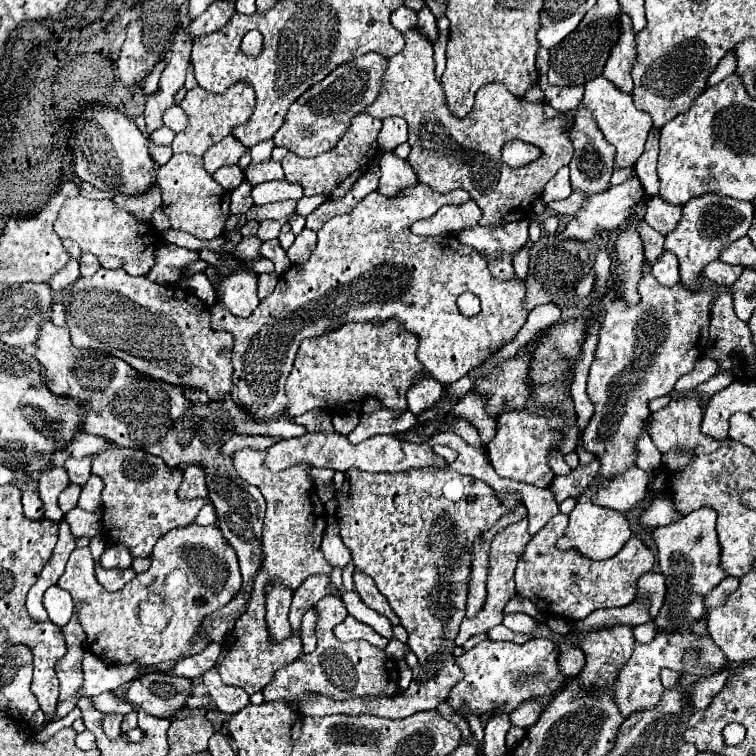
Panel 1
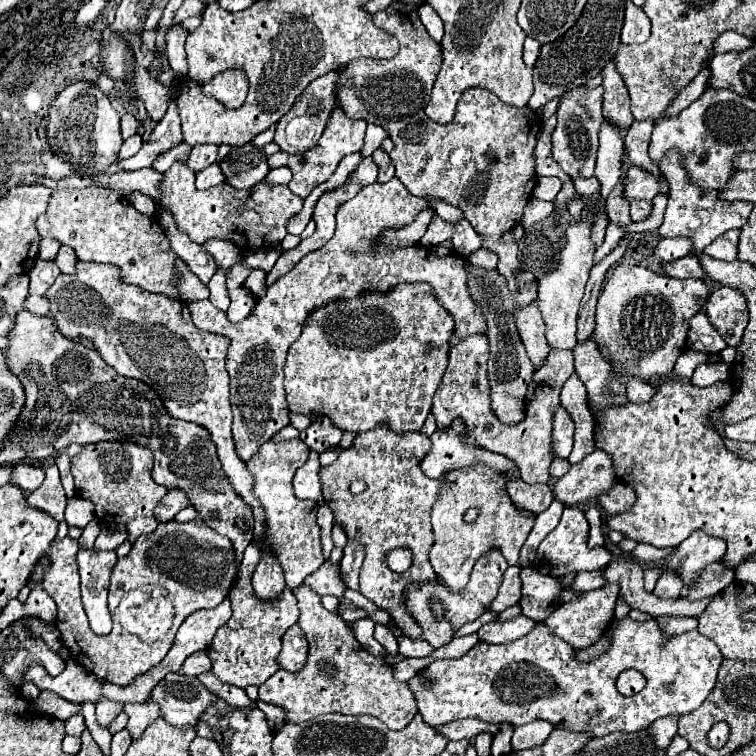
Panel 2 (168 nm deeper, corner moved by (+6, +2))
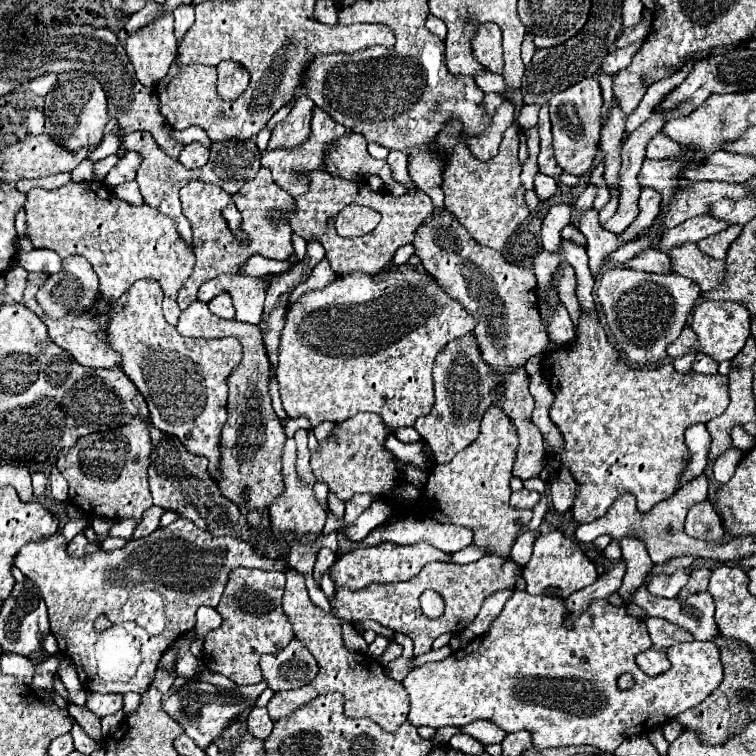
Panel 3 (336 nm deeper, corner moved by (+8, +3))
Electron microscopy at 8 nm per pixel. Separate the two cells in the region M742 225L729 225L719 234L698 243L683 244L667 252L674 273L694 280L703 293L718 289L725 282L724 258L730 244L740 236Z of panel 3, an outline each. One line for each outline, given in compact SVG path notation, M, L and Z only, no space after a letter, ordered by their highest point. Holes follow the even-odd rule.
M729 225L719 234L708 236L697 243L700 251L715 260L724 260L730 244L740 236L742 225Z
M697 243L683 244L667 252L674 273L694 280L703 293L718 289L725 282L724 260L715 260L700 251Z

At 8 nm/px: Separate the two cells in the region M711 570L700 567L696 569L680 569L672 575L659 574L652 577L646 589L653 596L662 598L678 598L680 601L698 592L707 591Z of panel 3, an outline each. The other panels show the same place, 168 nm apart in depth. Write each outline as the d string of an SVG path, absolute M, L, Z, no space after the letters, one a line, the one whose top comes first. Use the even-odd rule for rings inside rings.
M704 567L690 570L689 580L678 593L677 598L681 601L691 596L691 594L707 591L711 574L712 571Z
M680 569L672 575L659 574L652 577L651 581L646 585L646 589L653 596L662 598L676 598L678 593L686 586L689 580L690 569Z

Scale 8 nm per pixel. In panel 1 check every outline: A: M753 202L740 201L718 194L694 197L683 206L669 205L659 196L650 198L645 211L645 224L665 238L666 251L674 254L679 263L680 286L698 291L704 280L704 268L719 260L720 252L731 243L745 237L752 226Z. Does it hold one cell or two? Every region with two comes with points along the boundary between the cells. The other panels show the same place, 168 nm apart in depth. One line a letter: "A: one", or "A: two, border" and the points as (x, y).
A: two, border (683, 206), (680, 220), (664, 237)

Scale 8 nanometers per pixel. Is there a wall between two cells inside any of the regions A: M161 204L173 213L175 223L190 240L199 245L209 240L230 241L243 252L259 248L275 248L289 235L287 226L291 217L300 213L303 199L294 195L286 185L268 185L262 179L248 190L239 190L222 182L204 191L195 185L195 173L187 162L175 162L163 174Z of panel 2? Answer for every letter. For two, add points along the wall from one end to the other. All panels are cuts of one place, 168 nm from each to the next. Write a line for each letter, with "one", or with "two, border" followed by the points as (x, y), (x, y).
A: one

